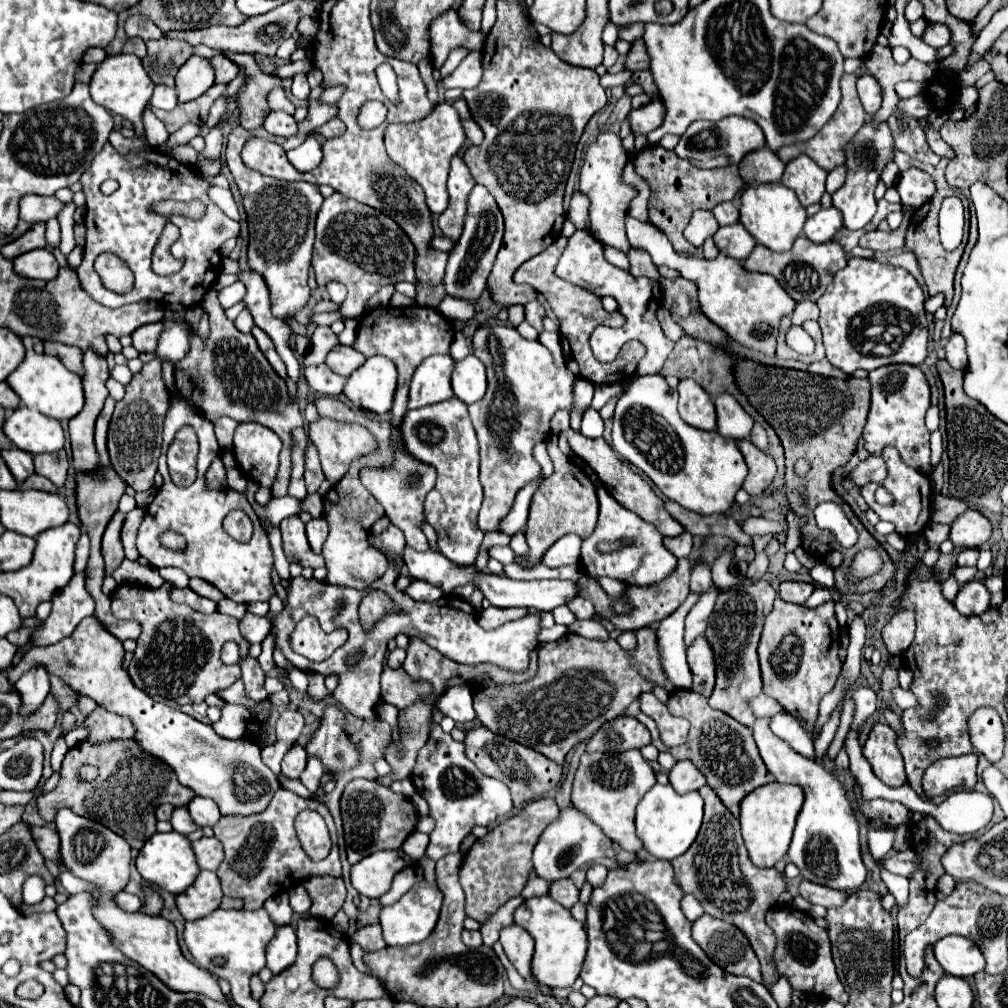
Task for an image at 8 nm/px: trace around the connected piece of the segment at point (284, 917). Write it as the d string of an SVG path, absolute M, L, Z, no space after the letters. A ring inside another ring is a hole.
M279 892L279 894L271 896L271 898L267 898L263 908L267 910L267 914L271 916L275 926L285 926L285 924L293 922L293 910L289 906L287 892Z

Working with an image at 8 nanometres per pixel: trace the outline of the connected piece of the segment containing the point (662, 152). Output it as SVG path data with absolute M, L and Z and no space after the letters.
M647 146L643 148L635 160L635 172L641 172L641 176L651 184L651 200L649 200L649 222L657 226L665 236L669 238L675 251L691 256L697 252L693 244L683 238L683 230L689 224L691 214L699 210L713 210L719 202L733 200L733 196L743 186L743 180L739 184L739 172L737 166L725 166L715 170L701 170L695 168L691 162L681 160L675 152L665 150L663 146Z

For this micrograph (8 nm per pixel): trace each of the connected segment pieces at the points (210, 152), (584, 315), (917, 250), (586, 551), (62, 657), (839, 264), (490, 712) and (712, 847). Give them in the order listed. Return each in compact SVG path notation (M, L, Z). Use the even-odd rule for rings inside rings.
M215 126L207 132L205 136L205 158L207 160L219 160L221 154L221 146L223 146L223 128Z
M559 236L559 240L555 240L555 244L551 244L545 252L541 252L537 256L537 266L539 268L533 268L533 258L527 260L525 264L521 264L521 268L517 270L515 274L515 282L519 284L529 284L533 286L537 292L541 292L551 310L555 312L557 320L559 320L559 334L561 334L561 348L563 348L563 356L565 356L565 362L567 362L567 368L579 376L579 378L585 378L593 384L615 384L615 382L625 382L629 380L629 376L635 374L637 370L637 364L639 360L644 357L646 353L645 347L639 341L627 342L623 345L620 353L613 362L609 364L603 364L603 362L597 362L591 354L591 348L589 348L589 334L593 332L595 326L599 324L605 324L605 326L613 326L613 324L623 324L625 318L621 316L619 310L615 312L607 312L601 304L601 298L595 296L593 292L581 288L581 286L575 286L567 280L561 280L559 276L555 276L555 264L559 260L559 256L563 254L567 246L567 238L565 236Z
M937 190L933 200L929 200L927 204L923 204L921 208L917 208L911 216L911 224L907 228L907 238L905 238L905 246L911 248L911 252L917 256L917 262L919 262L919 268L921 268L921 274L925 278L925 284L927 284L927 292L929 296L935 296L935 294L945 294L945 308L951 304L953 300L953 278L955 278L955 270L957 270L957 264L961 260L961 254L964 252L964 248L968 241L970 228L970 214L969 214L969 201L960 192L953 192L953 190ZM945 196L958 196L960 197L964 210L965 210L965 225L964 235L961 242L961 246L957 250L945 250L939 242L939 228L937 228L937 214L939 214L939 208L941 208L941 202Z
M603 486L597 488L599 496L599 522L589 538L583 540L581 548L581 566L587 576L601 578L609 576L615 580L621 580L629 586L641 586L647 588L651 584L659 584L659 580L665 580L677 566L677 558L663 546L663 536L657 532L657 528L645 520L641 520L631 510L623 508ZM603 540L627 540L627 546L615 552L601 552L599 542Z
M89 616L77 624L69 638L63 638L51 646L33 646L9 672L9 680L15 684L27 670L35 666L47 668L49 674L59 676L73 692L93 698L109 712L127 716L131 724L135 724L133 740L139 744L139 748L171 766L177 772L177 780L197 792L197 796L215 800L221 814L249 816L263 812L281 786L273 772L263 764L261 748L251 744L251 740L227 740L217 736L211 726L183 714L173 706L167 706L165 702L155 702L131 682L123 668L123 656L125 650L121 640L111 636L101 624L95 624L95 618Z
M799 236L793 244L791 250L787 252L773 252L761 244L757 244L753 248L753 252L749 254L747 260L743 260L743 268L747 268L749 272L765 272L777 278L777 282L783 286L783 290L795 300L819 300L825 292L825 288L829 286L829 282L833 280L835 272L843 270L847 264L845 252L837 242L823 242L823 244L815 244L811 240L807 240L805 236Z
M643 628L637 632L637 650L633 654L621 650L615 640L599 642L567 634L539 646L539 668L531 680L481 688L473 696L473 708L477 720L491 732L563 764L575 744L589 740L607 720L623 716L627 706L641 692L649 692L653 684L673 690L659 666L655 630Z
M703 786L699 794L705 800L703 828L699 830L699 840L695 840L695 844L691 844L691 848L683 856L671 862L675 868L675 882L685 894L693 894L709 916L735 924L747 936L761 962L763 978L769 986L777 982L779 976L775 972L775 966L771 964L775 936L765 924L765 912L777 904L779 896L787 890L787 882L775 868L763 870L753 866L741 838L739 820L721 804L717 794L709 786Z

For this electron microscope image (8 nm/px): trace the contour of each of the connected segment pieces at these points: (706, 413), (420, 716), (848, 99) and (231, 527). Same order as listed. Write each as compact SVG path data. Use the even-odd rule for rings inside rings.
M681 380L679 386L679 414L681 418L701 430L715 430L715 406L711 396L695 384L695 380Z
M431 698L413 704L407 710L399 712L399 730L401 740L399 744L391 744L385 752L385 760L393 768L389 776L377 778L379 784L391 784L395 780L409 778L415 766L417 752L423 748L429 730L431 730Z
M845 74L843 76L843 80L841 80L841 94L843 96L841 96L839 108L835 110L835 116L831 116L831 120L825 124L825 128L819 130L811 140L805 140L803 144L791 144L787 148L779 148L779 152L777 152L779 154L779 160L789 162L789 160L797 158L799 154L807 154L809 158L813 158L827 172L831 172L835 166L845 164L845 144L849 144L853 140L855 132L859 132L859 128L867 120L867 114L863 112L863 106L859 104L855 82L857 82L857 76L855 74Z
M241 510L229 512L227 518L225 518L225 522L223 522L223 528L225 528L225 532L229 536L233 536L239 542L249 542L251 534L253 534L253 524L247 518L247 514L241 512Z

